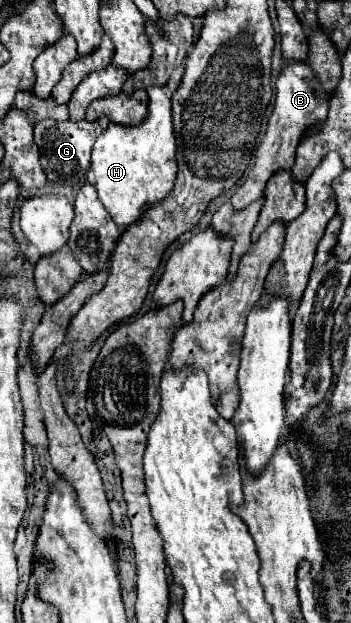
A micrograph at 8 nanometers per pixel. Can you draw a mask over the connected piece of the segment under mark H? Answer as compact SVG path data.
M151 85L147 89L149 95L149 105L147 105L147 117L139 125L119 125L119 123L109 123L109 127L97 137L91 153L91 169L95 173L95 189L99 193L101 203L117 221L119 227L127 227L133 221L141 219L143 211L153 205L153 201L161 201L169 189L173 189L175 183L175 173L177 173L177 139L175 139L175 129L173 129L173 111L171 111L171 97L175 89L169 85Z

